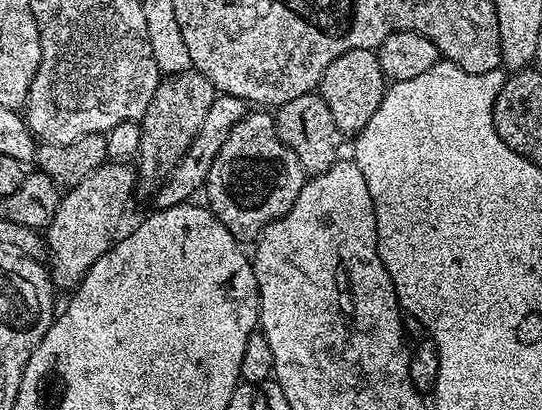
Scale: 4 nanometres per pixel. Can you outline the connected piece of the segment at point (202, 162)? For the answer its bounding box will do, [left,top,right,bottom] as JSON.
[154,95,246,209]

